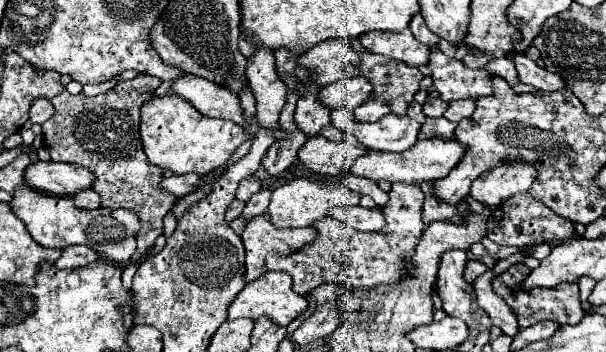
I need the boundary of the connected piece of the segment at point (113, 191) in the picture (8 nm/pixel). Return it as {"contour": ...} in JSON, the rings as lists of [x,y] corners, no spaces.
{"contour":[[[139,74],[133,80],[125,80],[119,82],[115,88],[111,88],[111,92],[107,94],[99,94],[95,98],[89,98],[85,94],[69,94],[63,92],[59,96],[55,96],[53,108],[55,114],[51,120],[47,120],[43,124],[43,142],[45,148],[51,154],[53,162],[73,162],[79,164],[83,168],[87,168],[95,180],[93,180],[93,190],[101,196],[101,206],[107,208],[131,208],[139,214],[141,218],[141,229],[137,234],[137,250],[131,256],[131,264],[141,262],[143,254],[147,252],[149,246],[155,244],[155,240],[161,236],[163,232],[163,216],[171,210],[173,202],[177,200],[175,196],[171,196],[169,192],[163,192],[163,188],[159,188],[161,180],[163,180],[163,170],[161,168],[153,168],[151,162],[147,160],[143,146],[141,146],[141,134],[139,134],[139,110],[141,106],[153,98],[153,84],[155,76],[147,76],[147,74]]]}

